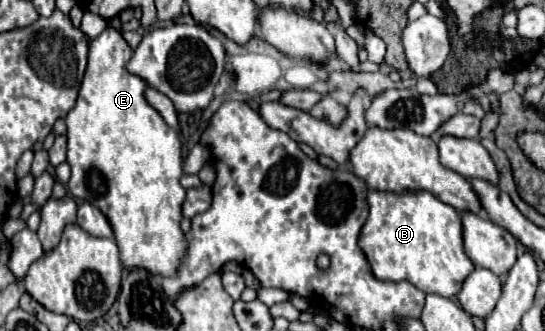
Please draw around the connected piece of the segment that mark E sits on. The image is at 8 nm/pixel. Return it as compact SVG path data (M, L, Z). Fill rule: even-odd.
M106 29L104 33L100 33L92 43L90 43L90 53L88 53L88 69L86 69L86 75L84 75L84 81L80 85L80 93L78 93L78 101L76 105L70 109L70 113L66 115L66 125L68 125L68 165L72 167L72 175L70 175L70 181L68 181L68 191L78 197L78 199L84 199L88 203L92 203L94 207L98 207L104 217L108 219L112 231L114 231L114 239L120 247L120 263L128 269L146 269L148 273L154 273L154 275L160 275L160 277L174 277L176 271L180 269L180 263L182 259L186 257L186 237L184 237L184 231L180 229L180 221L182 221L182 203L184 203L184 197L186 197L186 189L180 185L180 177L182 177L182 145L180 145L180 139L178 139L178 133L166 125L166 121L160 117L160 113L156 109L152 109L148 105L148 101L144 99L144 91L146 91L146 83L144 79L136 77L136 75L130 75L126 71L126 63L130 61L132 57L132 49L130 45L122 39L122 35L116 31L116 29Z

